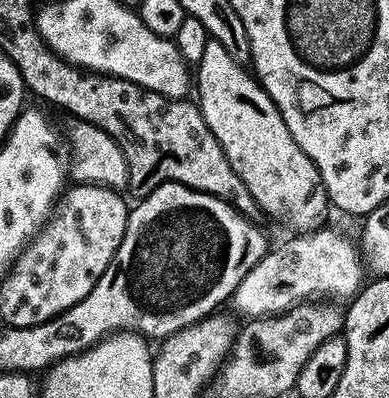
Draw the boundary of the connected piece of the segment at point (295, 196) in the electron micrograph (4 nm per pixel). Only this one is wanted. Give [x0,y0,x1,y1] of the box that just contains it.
[196,38,328,233]

